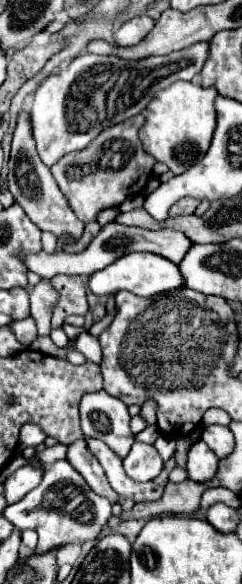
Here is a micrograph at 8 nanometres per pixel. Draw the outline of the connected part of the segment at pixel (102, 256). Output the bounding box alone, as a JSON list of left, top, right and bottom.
[25,222,193,280]

